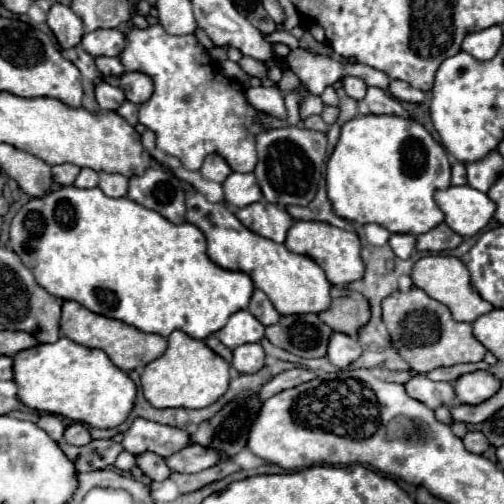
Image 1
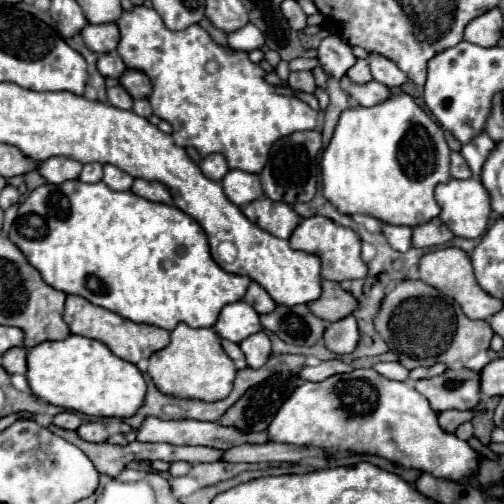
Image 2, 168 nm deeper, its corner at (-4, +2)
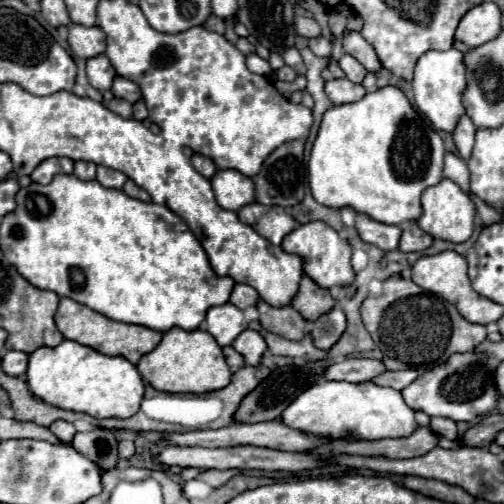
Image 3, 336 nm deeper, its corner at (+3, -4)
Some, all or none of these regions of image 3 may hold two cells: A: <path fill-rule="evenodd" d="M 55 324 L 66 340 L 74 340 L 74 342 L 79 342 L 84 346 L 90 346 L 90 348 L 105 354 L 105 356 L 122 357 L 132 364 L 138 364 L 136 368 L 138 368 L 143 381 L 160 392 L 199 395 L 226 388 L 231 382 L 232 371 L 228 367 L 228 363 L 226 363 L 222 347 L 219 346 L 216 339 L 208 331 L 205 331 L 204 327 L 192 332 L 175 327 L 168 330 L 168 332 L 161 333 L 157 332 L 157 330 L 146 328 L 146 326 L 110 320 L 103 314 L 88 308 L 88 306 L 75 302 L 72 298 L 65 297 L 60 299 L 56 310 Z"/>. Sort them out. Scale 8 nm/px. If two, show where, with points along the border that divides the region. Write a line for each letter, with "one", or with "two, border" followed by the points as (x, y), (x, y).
A: two, border (163, 333), (159, 342), (138, 363)

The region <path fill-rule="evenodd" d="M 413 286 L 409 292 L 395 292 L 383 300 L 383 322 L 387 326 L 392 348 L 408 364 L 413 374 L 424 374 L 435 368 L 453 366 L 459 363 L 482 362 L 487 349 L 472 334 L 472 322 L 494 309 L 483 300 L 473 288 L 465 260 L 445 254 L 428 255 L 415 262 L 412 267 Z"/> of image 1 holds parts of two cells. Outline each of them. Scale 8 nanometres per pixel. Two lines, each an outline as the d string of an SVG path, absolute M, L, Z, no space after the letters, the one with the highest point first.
M445 254L428 255L417 260L412 270L411 280L413 285L416 288L421 288L427 296L447 306L454 320L472 323L479 316L487 314L487 312L491 312L494 309L493 305L487 300L483 300L479 292L473 288L469 270L466 268L466 263L463 259Z
M414 285L409 292L395 292L383 300L383 322L387 326L392 348L398 352L402 360L408 364L413 374L424 374L435 368L453 366L459 363L482 362L487 349L472 334L472 323L459 322L453 319L453 315L447 306L437 302Z

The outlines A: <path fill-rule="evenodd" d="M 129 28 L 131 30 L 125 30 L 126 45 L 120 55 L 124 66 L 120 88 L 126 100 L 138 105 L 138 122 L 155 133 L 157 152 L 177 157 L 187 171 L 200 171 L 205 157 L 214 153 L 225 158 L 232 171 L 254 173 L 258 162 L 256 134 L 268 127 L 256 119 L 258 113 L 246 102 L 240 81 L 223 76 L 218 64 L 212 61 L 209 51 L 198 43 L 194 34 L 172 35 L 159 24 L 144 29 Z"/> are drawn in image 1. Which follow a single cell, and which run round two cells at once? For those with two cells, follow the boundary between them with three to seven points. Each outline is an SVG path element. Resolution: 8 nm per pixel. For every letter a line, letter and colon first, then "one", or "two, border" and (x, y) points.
A: two, border (124, 73), (142, 71), (151, 79), (152, 93), (138, 105)

